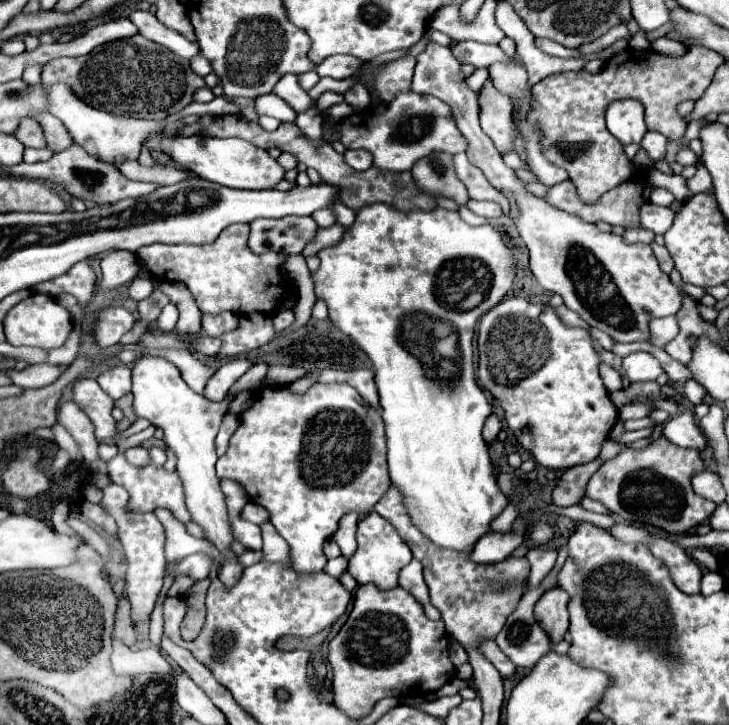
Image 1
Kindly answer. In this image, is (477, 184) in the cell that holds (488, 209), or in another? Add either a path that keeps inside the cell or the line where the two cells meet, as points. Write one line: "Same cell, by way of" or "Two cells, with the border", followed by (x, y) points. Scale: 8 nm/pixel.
Two cells, with the border (470, 199), (498, 202), (501, 205), (502, 211), (504, 212), (503, 217)

